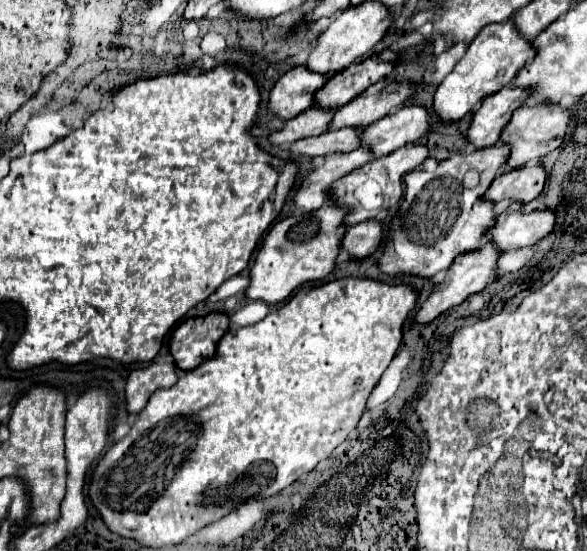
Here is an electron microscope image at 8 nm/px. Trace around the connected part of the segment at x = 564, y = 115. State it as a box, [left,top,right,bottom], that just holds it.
[499,104,571,170]

